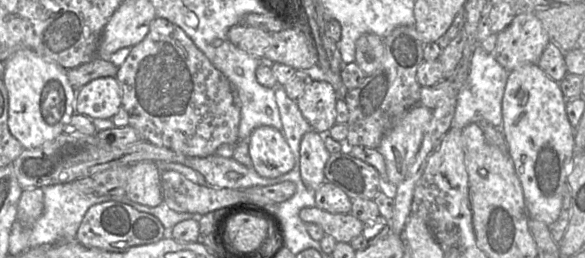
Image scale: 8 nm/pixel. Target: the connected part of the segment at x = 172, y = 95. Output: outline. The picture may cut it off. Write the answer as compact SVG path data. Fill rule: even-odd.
M156 17L153 20L146 37L132 47L125 62L118 68L116 79L122 90L122 108L127 111L129 116L128 126L134 128L143 140L159 147L168 148L185 156L197 158L206 158L214 155L220 146L224 144L237 144L239 141L238 130L241 116L241 101L236 87L222 72L214 67L185 31L169 20L160 17Z

